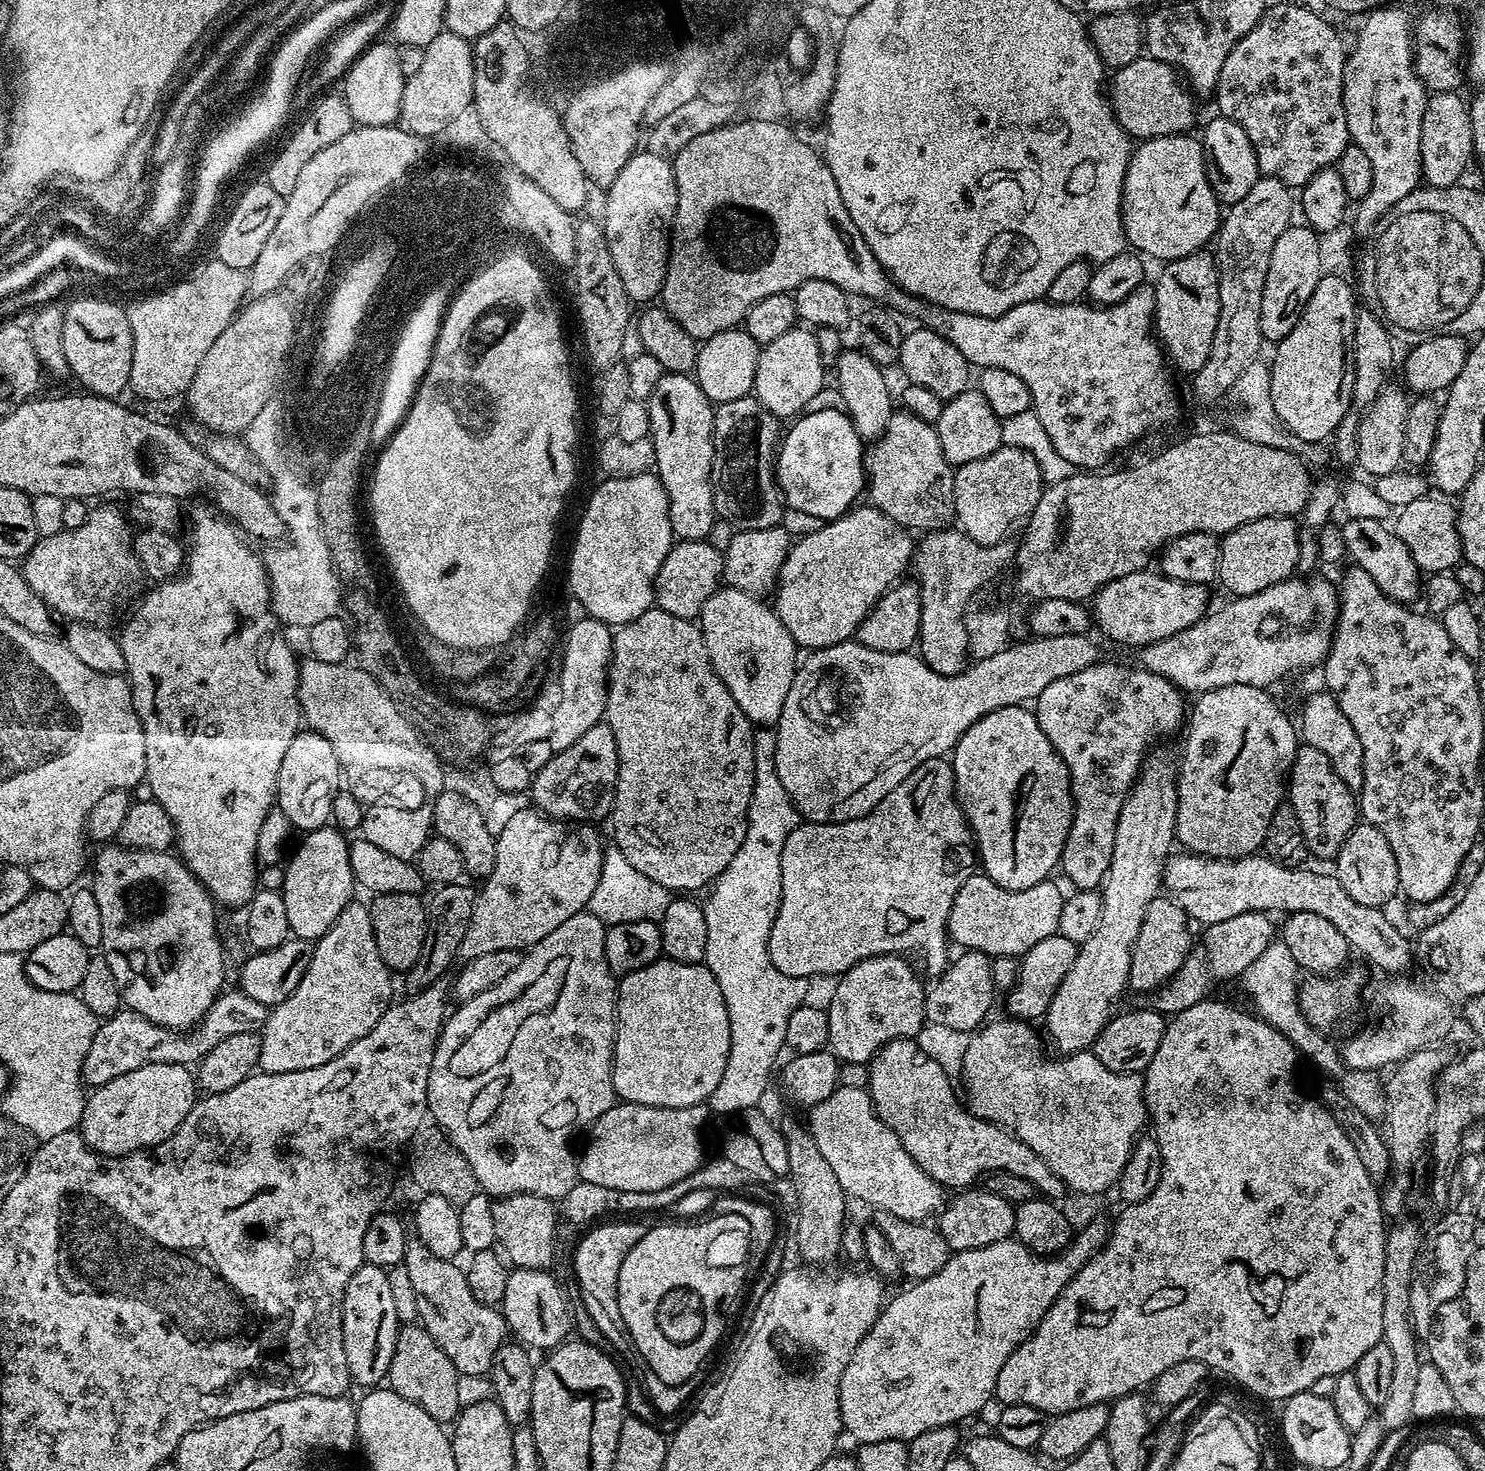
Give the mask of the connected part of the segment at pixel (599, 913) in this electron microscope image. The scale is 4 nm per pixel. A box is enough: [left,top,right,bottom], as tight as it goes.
[587,846,674,926]

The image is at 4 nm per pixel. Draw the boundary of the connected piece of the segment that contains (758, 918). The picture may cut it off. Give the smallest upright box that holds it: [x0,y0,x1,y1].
[702,726,809,1116]

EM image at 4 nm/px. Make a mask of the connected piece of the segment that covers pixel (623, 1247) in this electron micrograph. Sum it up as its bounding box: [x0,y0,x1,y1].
[576,1218,693,1417]

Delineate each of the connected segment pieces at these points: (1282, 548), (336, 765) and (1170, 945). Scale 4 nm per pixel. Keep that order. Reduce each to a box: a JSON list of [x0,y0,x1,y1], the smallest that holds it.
[[1219,516,1301,597],[276,730,342,833],[1128,895,1194,994]]

